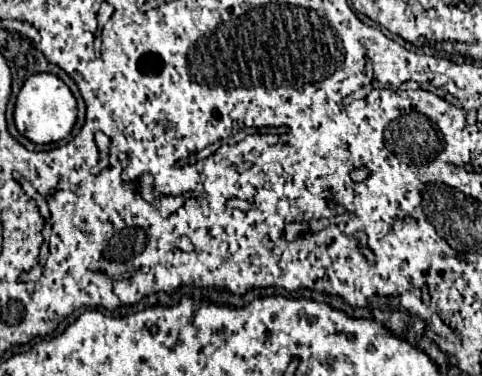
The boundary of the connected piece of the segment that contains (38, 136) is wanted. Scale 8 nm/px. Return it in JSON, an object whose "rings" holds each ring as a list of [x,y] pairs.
{"rings":[[[38,73],[36,77],[30,77],[22,85],[22,89],[16,97],[14,123],[16,123],[18,133],[36,145],[56,143],[56,141],[68,137],[76,123],[76,99],[72,95],[72,91],[64,85],[64,81],[60,81],[56,75]]]}

